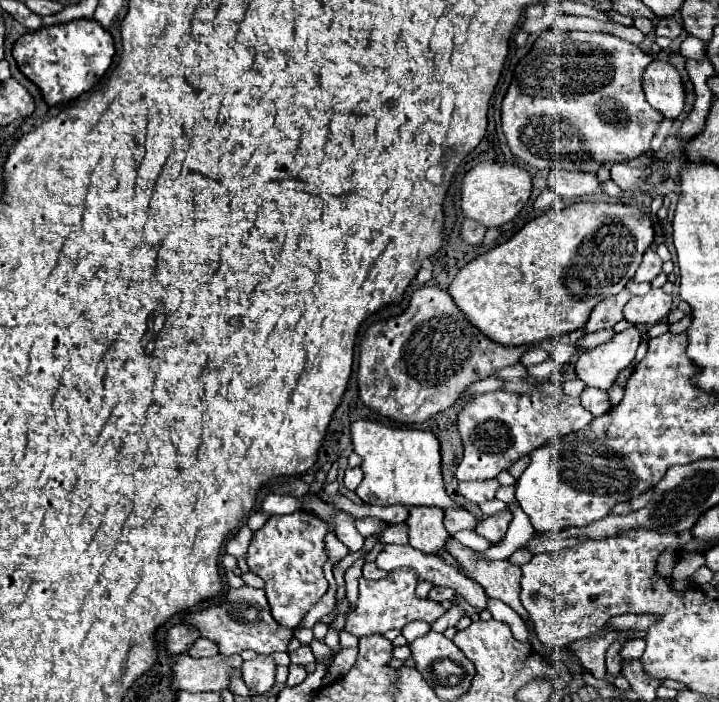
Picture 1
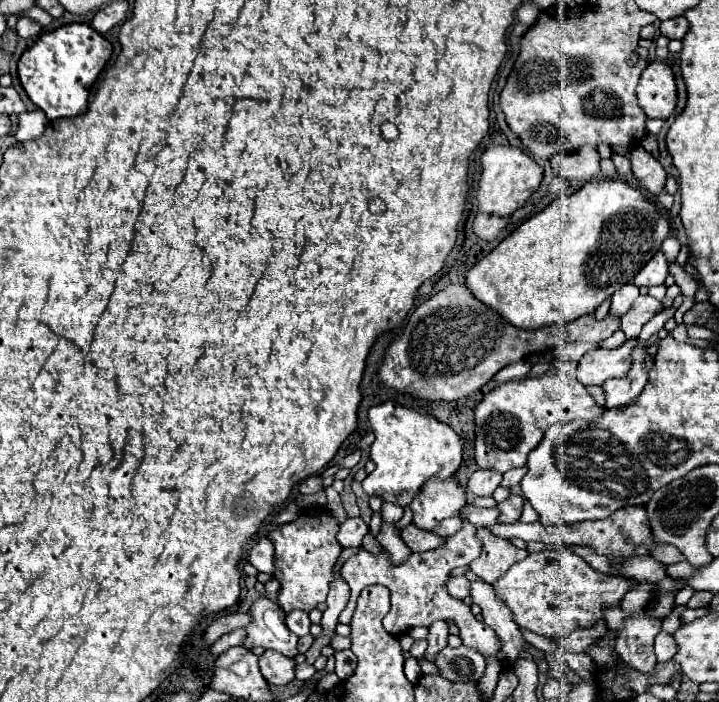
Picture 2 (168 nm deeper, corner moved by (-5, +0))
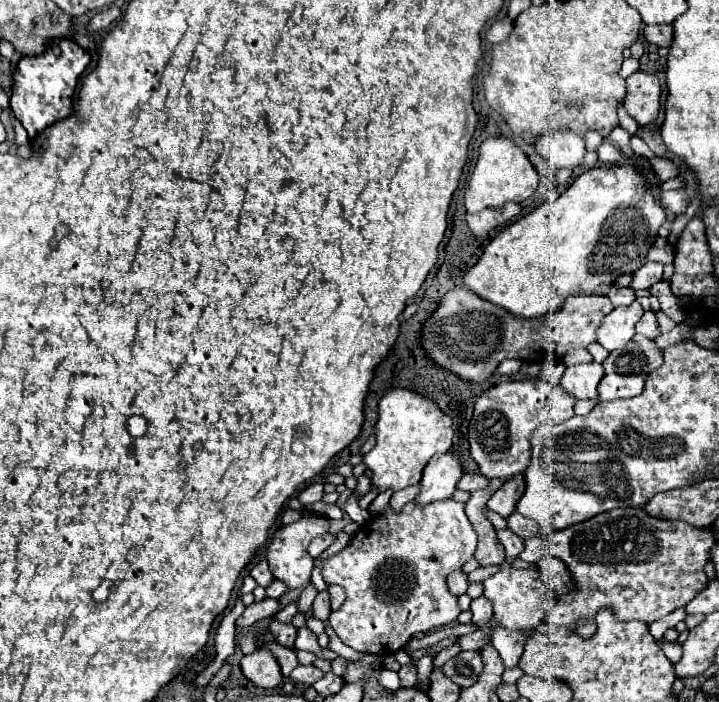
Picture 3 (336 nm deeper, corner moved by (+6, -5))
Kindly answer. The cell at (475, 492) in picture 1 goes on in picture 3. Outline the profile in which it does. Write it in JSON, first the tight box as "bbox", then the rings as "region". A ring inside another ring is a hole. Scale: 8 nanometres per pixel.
{"bbox":[458,473,488,493],"region":[[[464,473],[460,483],[458,483],[458,489],[472,493],[472,491],[484,489],[486,485],[488,485],[488,479],[484,475],[480,475],[480,473]]]}

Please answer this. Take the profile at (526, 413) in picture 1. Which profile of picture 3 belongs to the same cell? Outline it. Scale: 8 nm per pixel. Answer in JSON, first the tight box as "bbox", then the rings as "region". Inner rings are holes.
{"bbox":[468,379,574,479],"region":[[[526,379],[526,381],[502,381],[488,391],[484,391],[474,403],[474,417],[468,427],[468,441],[470,441],[470,457],[478,465],[480,473],[488,479],[500,477],[510,479],[518,473],[524,473],[530,463],[530,435],[536,427],[550,427],[570,419],[574,415],[574,395],[566,393],[560,385],[550,385],[544,379]]]}

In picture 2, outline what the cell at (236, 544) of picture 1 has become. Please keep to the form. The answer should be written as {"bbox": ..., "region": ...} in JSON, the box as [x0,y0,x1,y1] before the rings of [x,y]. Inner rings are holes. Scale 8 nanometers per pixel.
{"bbox":[247,538,275,574],"region":[[[261,538],[259,542],[255,542],[251,546],[251,552],[247,556],[247,560],[259,570],[259,572],[265,572],[265,574],[271,574],[275,572],[273,568],[273,546],[267,538]]]}

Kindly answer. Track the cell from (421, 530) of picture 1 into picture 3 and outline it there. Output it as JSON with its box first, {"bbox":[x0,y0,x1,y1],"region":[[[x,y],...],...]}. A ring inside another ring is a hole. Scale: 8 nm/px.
{"bbox":[414,453,462,507],"region":[[[452,453],[432,459],[432,463],[428,463],[428,467],[424,469],[424,475],[420,479],[420,493],[414,501],[424,507],[434,501],[452,499],[460,475],[462,467]]]}

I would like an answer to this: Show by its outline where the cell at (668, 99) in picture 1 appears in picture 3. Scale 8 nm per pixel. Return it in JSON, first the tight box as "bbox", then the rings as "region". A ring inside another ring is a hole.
{"bbox":[624,71,660,125],"region":[[[636,71],[628,79],[628,91],[624,107],[630,117],[640,125],[648,125],[658,117],[660,111],[660,83],[658,77],[646,71]]]}

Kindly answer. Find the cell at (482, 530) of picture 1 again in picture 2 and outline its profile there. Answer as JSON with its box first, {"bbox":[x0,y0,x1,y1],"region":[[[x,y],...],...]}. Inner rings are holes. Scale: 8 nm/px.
{"bbox":[497,492,525,524],"region":[[[511,492],[509,498],[497,506],[499,512],[501,512],[501,522],[503,524],[517,522],[519,516],[521,516],[521,510],[523,510],[523,502],[525,502],[525,498],[521,494],[513,494]]]}

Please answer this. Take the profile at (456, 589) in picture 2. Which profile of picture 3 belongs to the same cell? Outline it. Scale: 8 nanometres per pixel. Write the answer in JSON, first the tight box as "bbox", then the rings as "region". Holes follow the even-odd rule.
{"bbox":[448,571,468,597],"region":[[[462,571],[450,573],[450,575],[448,575],[448,589],[450,589],[450,593],[452,593],[454,597],[464,595],[466,589],[468,589],[468,579],[466,579],[466,575],[464,575]]]}

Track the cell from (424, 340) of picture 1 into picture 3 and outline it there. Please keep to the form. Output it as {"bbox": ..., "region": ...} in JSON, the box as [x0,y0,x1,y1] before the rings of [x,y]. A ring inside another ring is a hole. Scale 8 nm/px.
{"bbox":[420,287,612,381],"region":[[[466,287],[452,289],[444,295],[438,309],[424,321],[420,331],[420,347],[442,369],[454,373],[462,381],[486,381],[504,359],[526,361],[538,351],[564,357],[566,351],[596,343],[596,331],[604,317],[612,311],[612,303],[604,295],[578,295],[568,299],[566,307],[548,313],[544,319],[516,319],[508,311],[480,299]]]}

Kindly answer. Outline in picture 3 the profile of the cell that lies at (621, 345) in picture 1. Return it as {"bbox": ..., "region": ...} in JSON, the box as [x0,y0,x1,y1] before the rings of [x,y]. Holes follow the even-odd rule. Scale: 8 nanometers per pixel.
{"bbox":[560,361,604,399],"region":[[[596,361],[586,365],[572,365],[572,367],[566,367],[560,379],[560,385],[568,393],[576,395],[576,399],[596,399],[598,397],[596,387],[602,375],[604,375],[604,367]]]}

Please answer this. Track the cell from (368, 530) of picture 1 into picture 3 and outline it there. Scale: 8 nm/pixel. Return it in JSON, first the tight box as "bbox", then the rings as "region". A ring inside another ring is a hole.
{"bbox":[308,533,336,559],"region":[[[324,533],[324,535],[320,535],[320,537],[316,537],[312,543],[310,543],[310,547],[308,547],[308,553],[316,559],[322,551],[326,551],[332,543],[336,541],[336,535],[332,535],[332,533]]]}

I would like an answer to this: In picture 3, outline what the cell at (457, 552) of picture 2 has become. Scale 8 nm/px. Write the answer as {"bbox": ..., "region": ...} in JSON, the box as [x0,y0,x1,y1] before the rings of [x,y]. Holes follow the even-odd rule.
{"bbox":[322,499,476,655],"region":[[[448,499],[440,503],[430,503],[428,507],[416,507],[416,503],[406,503],[402,513],[388,509],[380,517],[372,517],[370,523],[362,525],[352,537],[350,545],[330,557],[322,567],[322,577],[326,583],[342,585],[346,591],[346,601],[338,611],[330,613],[330,625],[336,635],[352,649],[360,653],[390,655],[402,649],[414,633],[429,633],[434,627],[454,623],[460,615],[456,597],[450,595],[446,587],[446,577],[460,569],[476,551],[476,533],[464,513],[464,505]]]}

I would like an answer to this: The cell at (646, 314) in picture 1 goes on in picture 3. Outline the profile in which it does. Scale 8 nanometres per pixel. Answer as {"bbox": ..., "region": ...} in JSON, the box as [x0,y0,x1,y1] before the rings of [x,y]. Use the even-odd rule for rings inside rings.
{"bbox":[598,301,644,351],"region":[[[638,301],[628,307],[616,307],[612,313],[608,313],[602,327],[598,329],[598,343],[608,351],[624,347],[624,343],[628,343],[628,339],[632,339],[632,335],[636,333],[634,327],[642,313],[644,309]]]}

